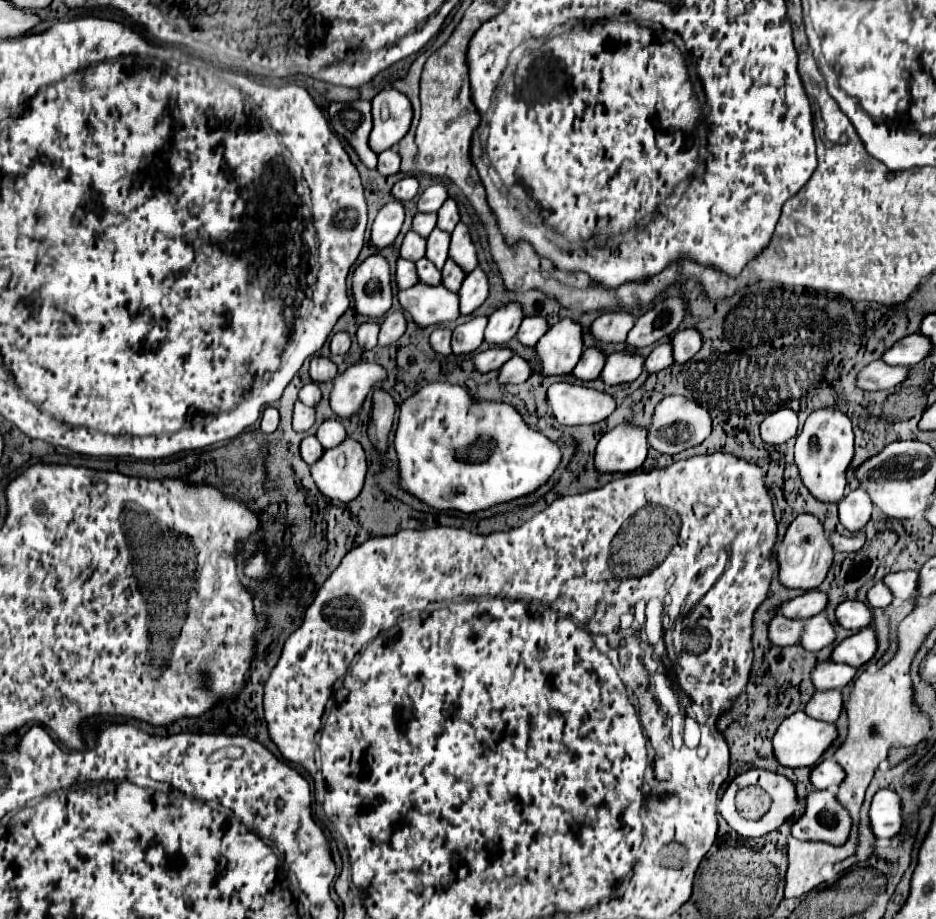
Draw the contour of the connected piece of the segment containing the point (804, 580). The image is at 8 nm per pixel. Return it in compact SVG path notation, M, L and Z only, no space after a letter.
M798 515L790 523L778 547L778 579L784 587L790 587L790 589L804 589L804 591L816 589L828 573L832 565L832 557L834 557L834 551L822 529L822 523L816 517Z

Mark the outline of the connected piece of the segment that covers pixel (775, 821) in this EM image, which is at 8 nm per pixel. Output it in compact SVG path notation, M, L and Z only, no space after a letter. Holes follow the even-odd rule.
M748 769L744 773L736 775L730 781L730 785L726 787L726 791L724 791L722 799L720 799L720 805L718 805L720 815L742 837L762 837L762 835L774 831L780 823L784 823L788 817L792 817L796 813L796 809L798 809L798 803L796 803L794 785L786 777L770 773L770 771L762 771L762 769ZM742 785L762 785L762 789L766 789L766 793L770 793L770 809L766 813L762 813L762 817L758 817L758 821L746 821L746 817L738 817L738 813L734 813L734 793L738 793L738 789L742 789Z

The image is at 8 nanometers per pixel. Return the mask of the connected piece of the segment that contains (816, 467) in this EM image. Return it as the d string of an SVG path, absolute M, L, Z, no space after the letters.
M834 407L816 409L806 419L794 445L794 461L798 467L800 481L810 491L810 495L820 503L838 503L844 497L846 469L852 461L852 455L854 455L854 433L850 419Z

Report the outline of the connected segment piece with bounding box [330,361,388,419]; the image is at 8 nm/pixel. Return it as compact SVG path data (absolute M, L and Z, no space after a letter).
M364 361L348 367L342 375L334 379L334 387L330 393L332 411L342 419L352 417L362 409L368 393L386 377L386 369L378 363Z

